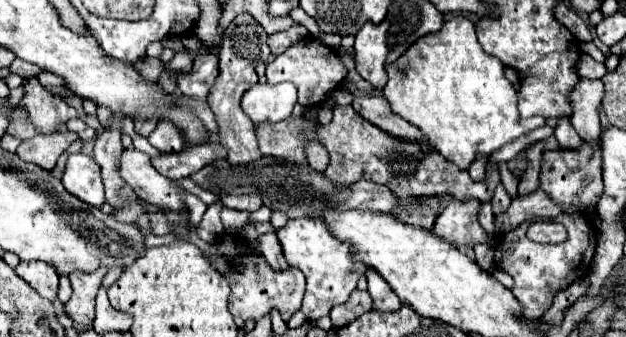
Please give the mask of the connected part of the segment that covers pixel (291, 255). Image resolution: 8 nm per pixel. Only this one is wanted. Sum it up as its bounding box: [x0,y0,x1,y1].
[276,216,366,320]

